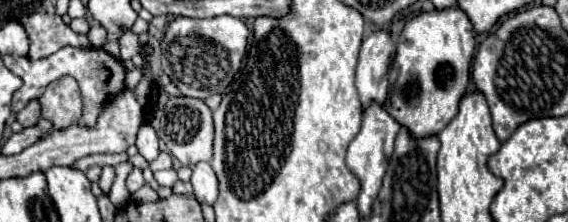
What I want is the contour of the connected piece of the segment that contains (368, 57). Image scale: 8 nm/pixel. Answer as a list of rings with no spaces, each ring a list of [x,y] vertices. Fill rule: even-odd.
[[[375,30],[363,40],[355,80],[363,108],[367,108],[373,100],[379,104],[387,100],[389,66],[393,62],[393,54],[395,40],[387,30]]]

